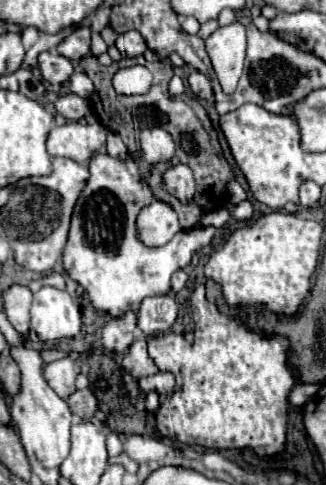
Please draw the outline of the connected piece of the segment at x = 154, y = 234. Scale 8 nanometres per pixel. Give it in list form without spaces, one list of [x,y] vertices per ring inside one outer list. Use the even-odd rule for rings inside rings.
[[[154,201],[144,207],[138,219],[138,237],[148,247],[166,245],[180,229],[176,211],[164,201]]]

